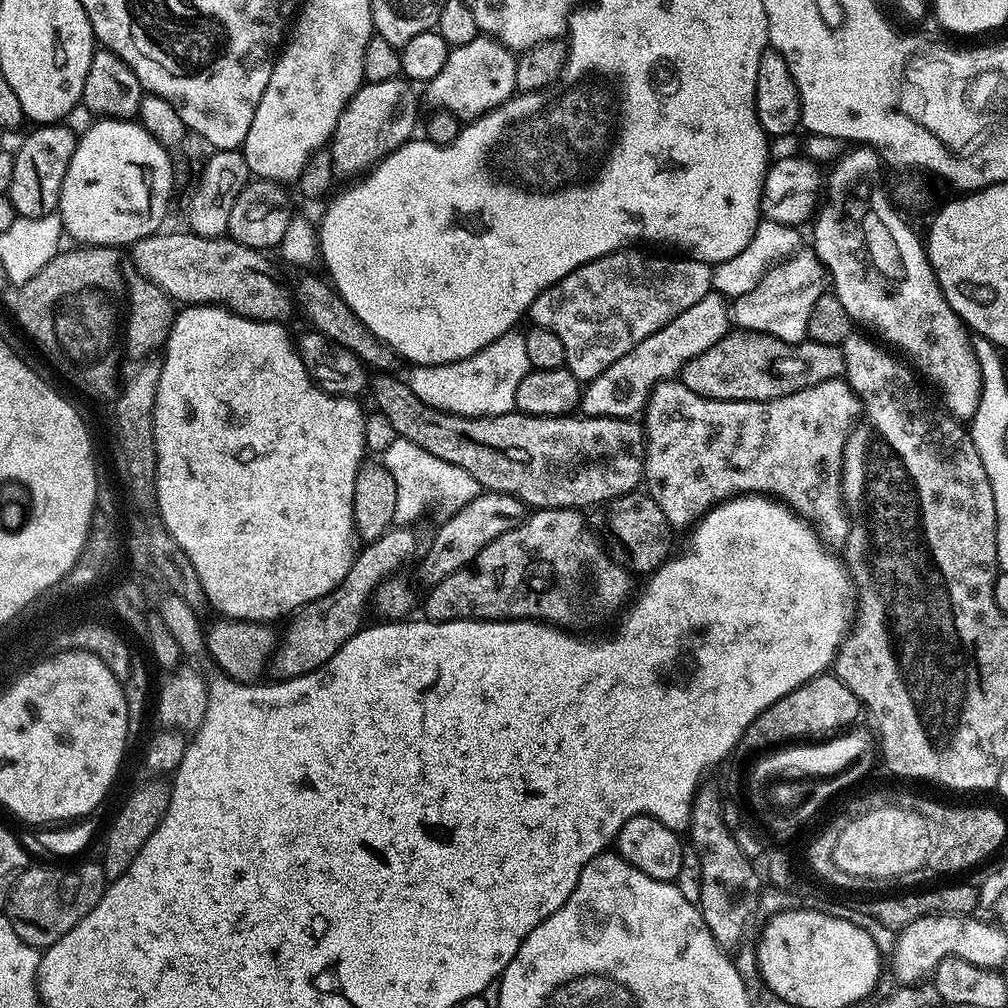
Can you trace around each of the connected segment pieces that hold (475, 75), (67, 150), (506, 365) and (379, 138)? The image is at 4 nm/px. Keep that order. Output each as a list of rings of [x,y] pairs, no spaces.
[[[477,34],[474,42],[466,42],[466,46],[458,46],[451,49],[446,58],[446,66],[442,66],[442,71],[434,74],[432,80],[427,81],[425,92],[422,96],[428,99],[428,104],[432,110],[448,112],[450,115],[460,117],[461,121],[471,122],[484,116],[487,112],[492,112],[500,104],[514,95],[516,92],[516,61],[512,49],[507,48],[505,44],[500,44],[493,40],[491,36]]]
[[[61,122],[33,127],[33,132],[21,142],[20,149],[15,149],[14,178],[10,178],[6,194],[17,216],[44,218],[46,214],[59,209],[62,178],[66,178],[78,139],[77,133],[72,133],[66,125]]]
[[[513,330],[502,334],[490,346],[478,350],[470,358],[462,358],[458,362],[449,364],[422,364],[411,369],[412,373],[406,376],[408,385],[430,406],[443,412],[453,412],[455,416],[497,416],[513,411],[516,406],[516,391],[518,382],[530,371],[526,358],[526,342],[524,332]]]
[[[397,78],[390,82],[374,82],[373,84],[365,82],[352,95],[350,102],[345,106],[338,118],[338,126],[332,131],[330,141],[332,164],[341,177],[352,176],[355,172],[360,172],[359,174],[367,173],[394,150],[398,150],[413,139],[415,132],[412,131],[415,128],[417,131],[418,128],[418,120],[416,124],[416,96],[418,100],[418,92],[415,92],[411,87],[415,88],[404,78]]]

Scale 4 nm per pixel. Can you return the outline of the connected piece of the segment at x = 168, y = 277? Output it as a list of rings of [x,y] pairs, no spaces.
[[[191,230],[172,232],[169,236],[157,234],[136,241],[134,259],[136,268],[150,282],[154,282],[163,292],[167,292],[173,301],[184,306],[193,304],[214,304],[223,306],[237,316],[245,316],[251,320],[271,320],[288,322],[294,306],[294,292],[280,281],[276,268],[267,260],[265,253],[259,248],[247,248],[231,238],[219,236],[198,236]]]

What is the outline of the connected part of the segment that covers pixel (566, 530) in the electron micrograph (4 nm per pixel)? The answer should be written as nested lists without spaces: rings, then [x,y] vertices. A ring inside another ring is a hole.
[[[574,508],[533,511],[514,530],[506,530],[506,534],[494,538],[465,568],[431,585],[423,615],[430,620],[538,620],[561,630],[598,627],[629,603],[633,577],[627,568],[612,559],[601,537],[599,540],[588,529],[584,516],[583,511]]]

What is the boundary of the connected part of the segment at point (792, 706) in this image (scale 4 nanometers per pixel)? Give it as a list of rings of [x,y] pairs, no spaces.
[[[821,674],[798,686],[790,694],[771,704],[762,714],[758,714],[756,721],[744,731],[742,744],[748,748],[764,748],[767,744],[780,746],[785,742],[804,742],[809,739],[807,736],[828,738],[855,725],[859,712],[862,712],[862,705],[856,695],[836,675]]]

